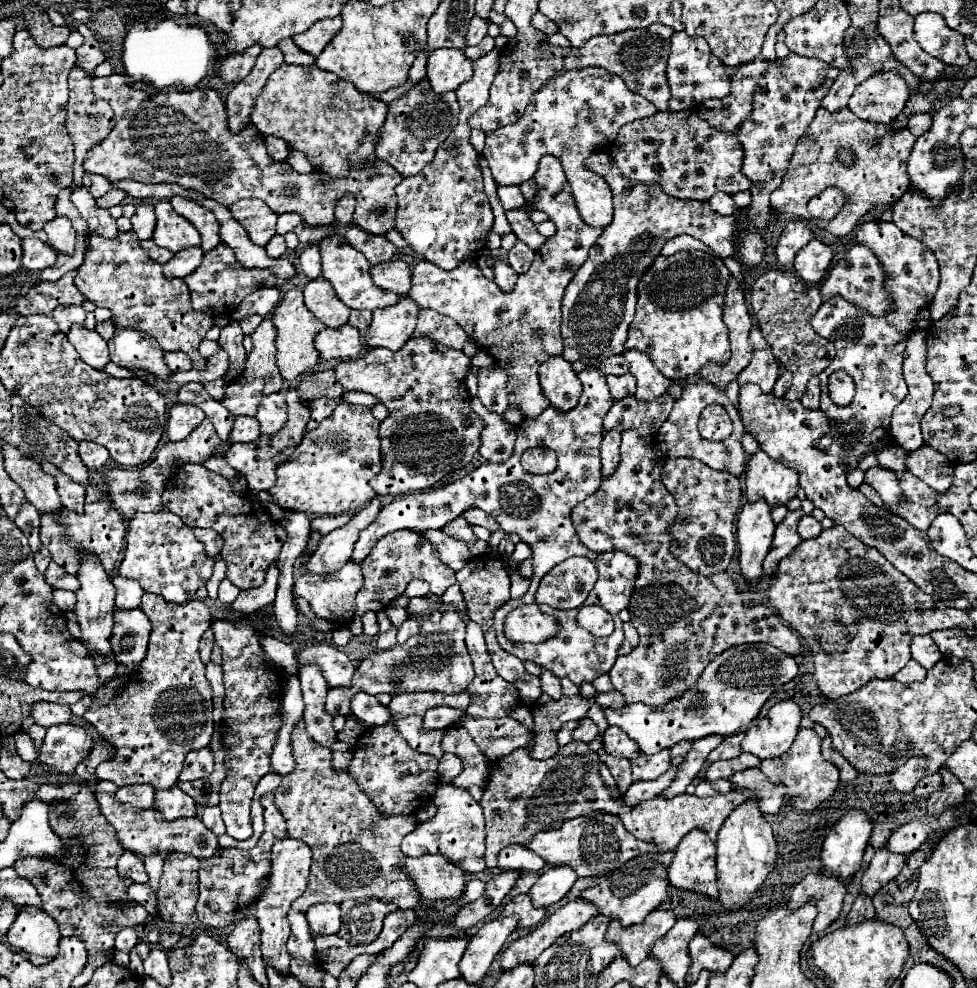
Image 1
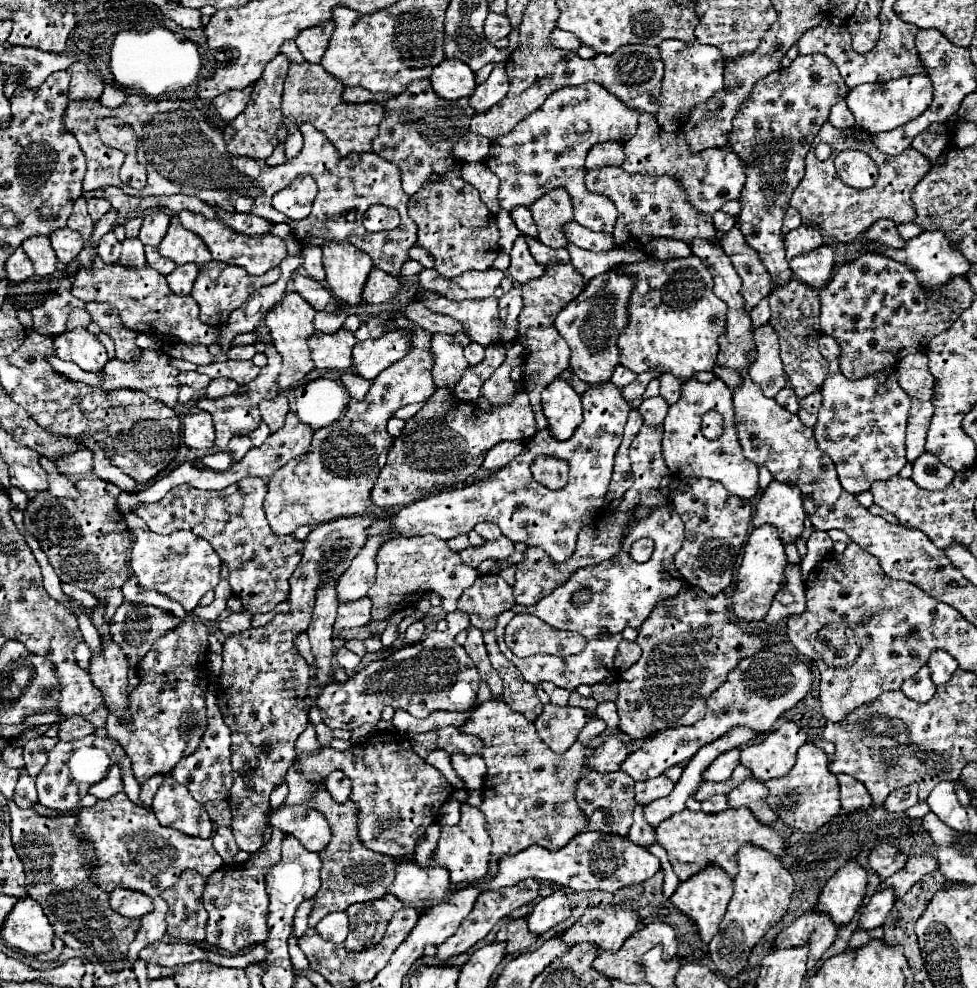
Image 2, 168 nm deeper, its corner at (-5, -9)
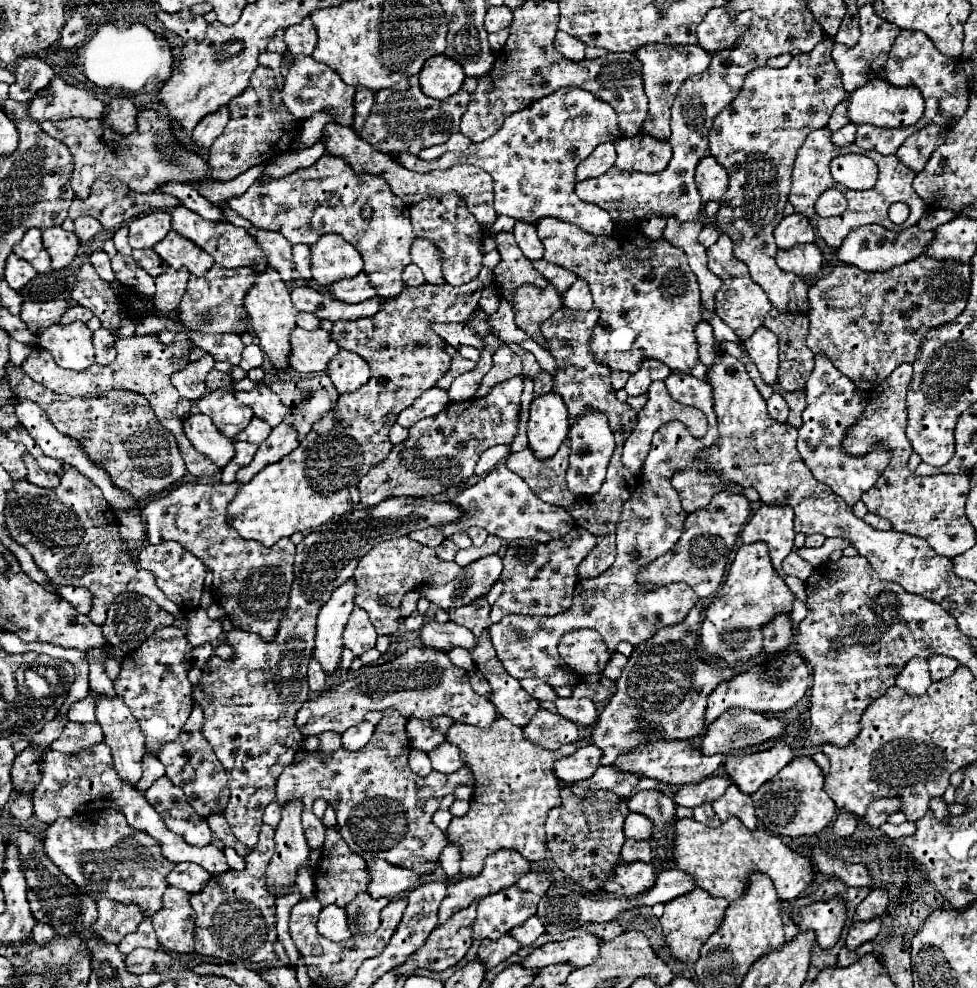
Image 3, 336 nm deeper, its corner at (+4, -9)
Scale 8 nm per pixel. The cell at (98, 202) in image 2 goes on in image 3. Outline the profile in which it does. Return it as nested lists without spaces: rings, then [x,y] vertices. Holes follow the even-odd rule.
[[[82,216],[78,220],[74,220],[74,234],[78,236],[78,240],[84,244],[88,242],[94,234],[98,234],[102,230],[102,224],[90,216]]]

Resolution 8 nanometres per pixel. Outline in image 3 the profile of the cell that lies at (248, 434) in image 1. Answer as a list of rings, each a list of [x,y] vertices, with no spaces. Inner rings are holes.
[[[252,416],[250,424],[242,432],[238,432],[234,436],[234,440],[246,440],[246,442],[252,442],[252,444],[262,444],[268,438],[270,432],[272,432],[272,428],[264,420],[260,420],[258,416]]]

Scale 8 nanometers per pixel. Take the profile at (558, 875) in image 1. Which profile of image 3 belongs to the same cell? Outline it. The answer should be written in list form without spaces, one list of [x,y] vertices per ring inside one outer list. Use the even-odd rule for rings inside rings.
[[[532,916],[530,920],[526,920],[524,924],[512,928],[512,932],[510,932],[510,936],[516,938],[522,946],[530,946],[540,934],[544,934],[544,924],[540,922],[538,916]]]

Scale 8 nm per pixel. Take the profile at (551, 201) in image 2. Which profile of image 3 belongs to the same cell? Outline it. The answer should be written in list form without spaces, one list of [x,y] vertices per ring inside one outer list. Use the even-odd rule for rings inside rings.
[[[556,218],[538,220],[536,230],[546,248],[544,260],[572,270],[578,278],[586,280],[594,296],[594,308],[600,312],[600,318],[592,332],[590,352],[598,364],[630,374],[638,372],[642,362],[648,358],[664,362],[674,372],[690,372],[694,368],[694,364],[698,362],[698,342],[694,336],[694,326],[702,320],[700,290],[696,276],[688,266],[688,258],[680,248],[668,244],[664,238],[650,242],[646,248],[638,248],[630,240],[618,246],[616,236],[596,238],[582,228],[560,222]]]

